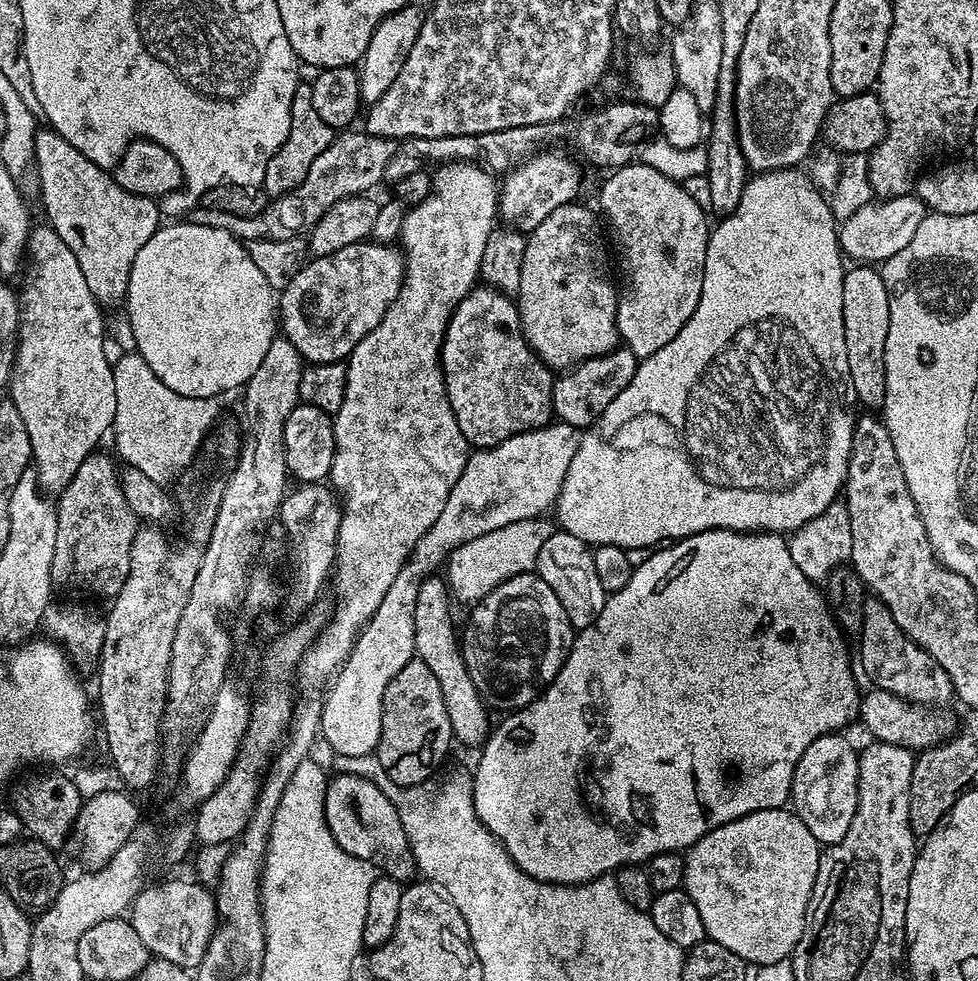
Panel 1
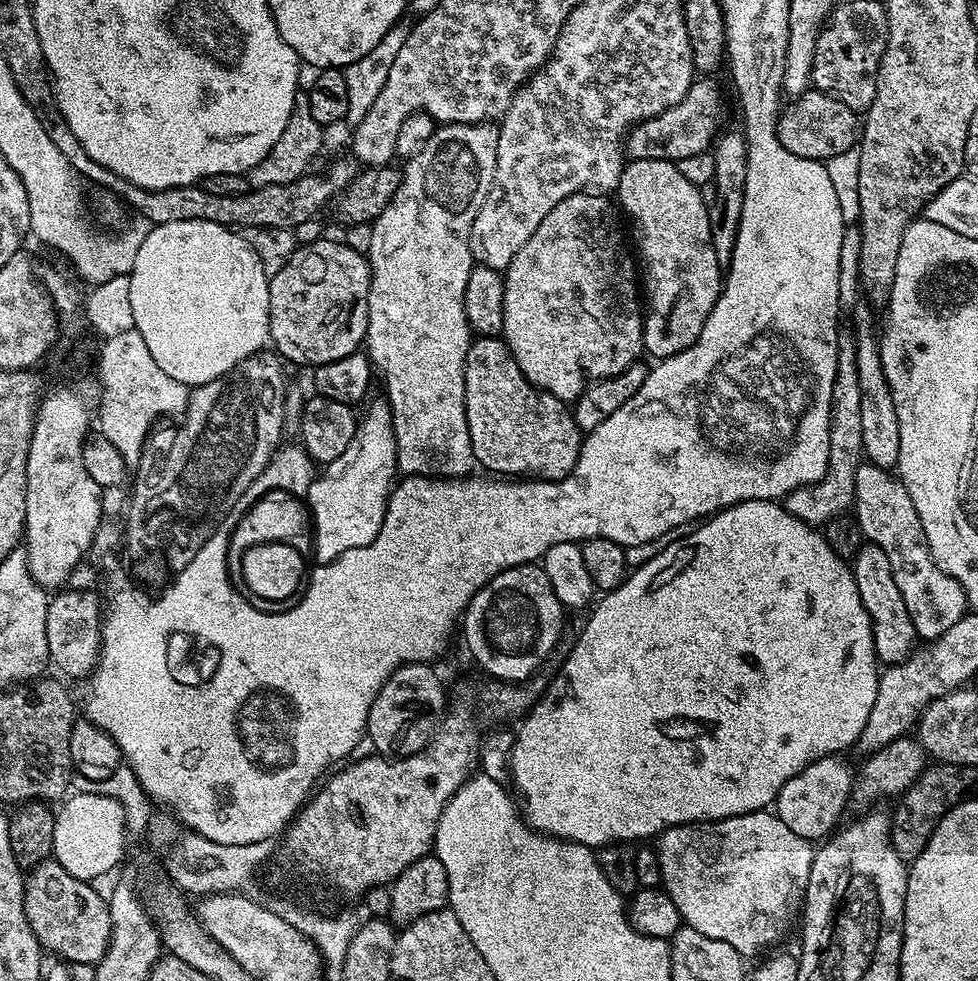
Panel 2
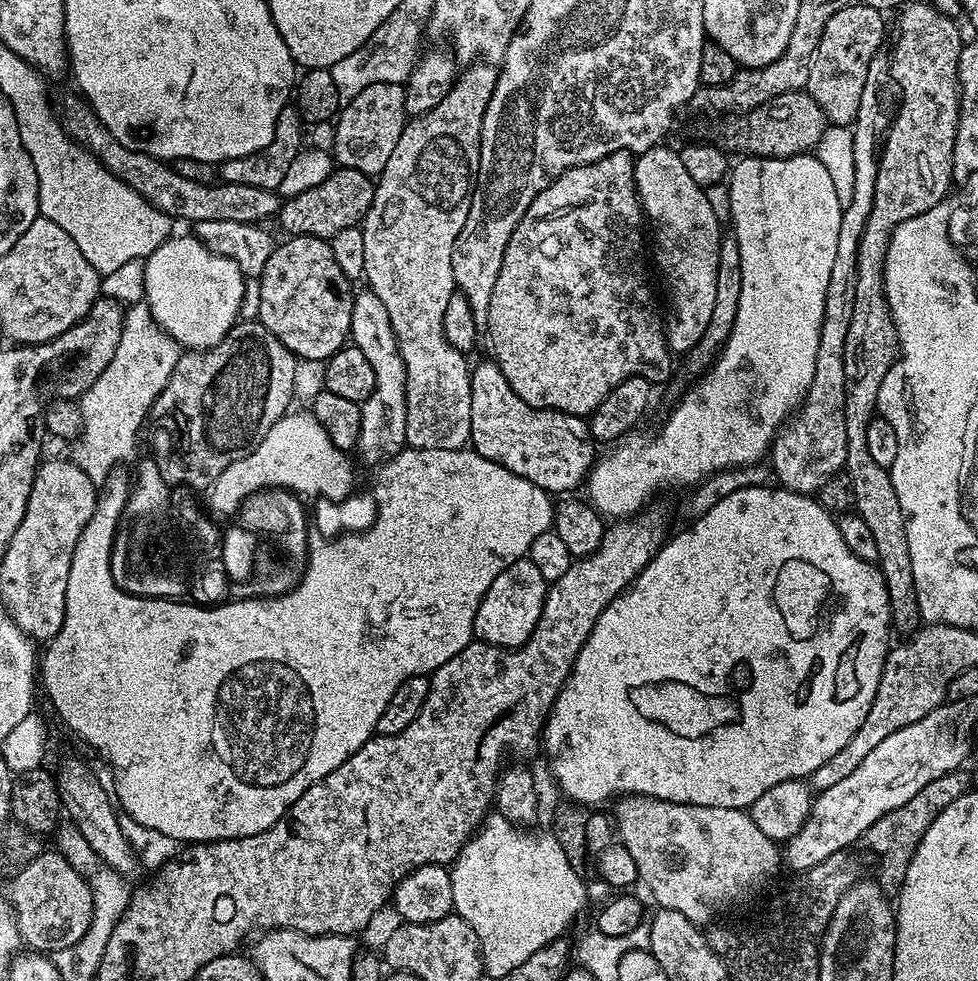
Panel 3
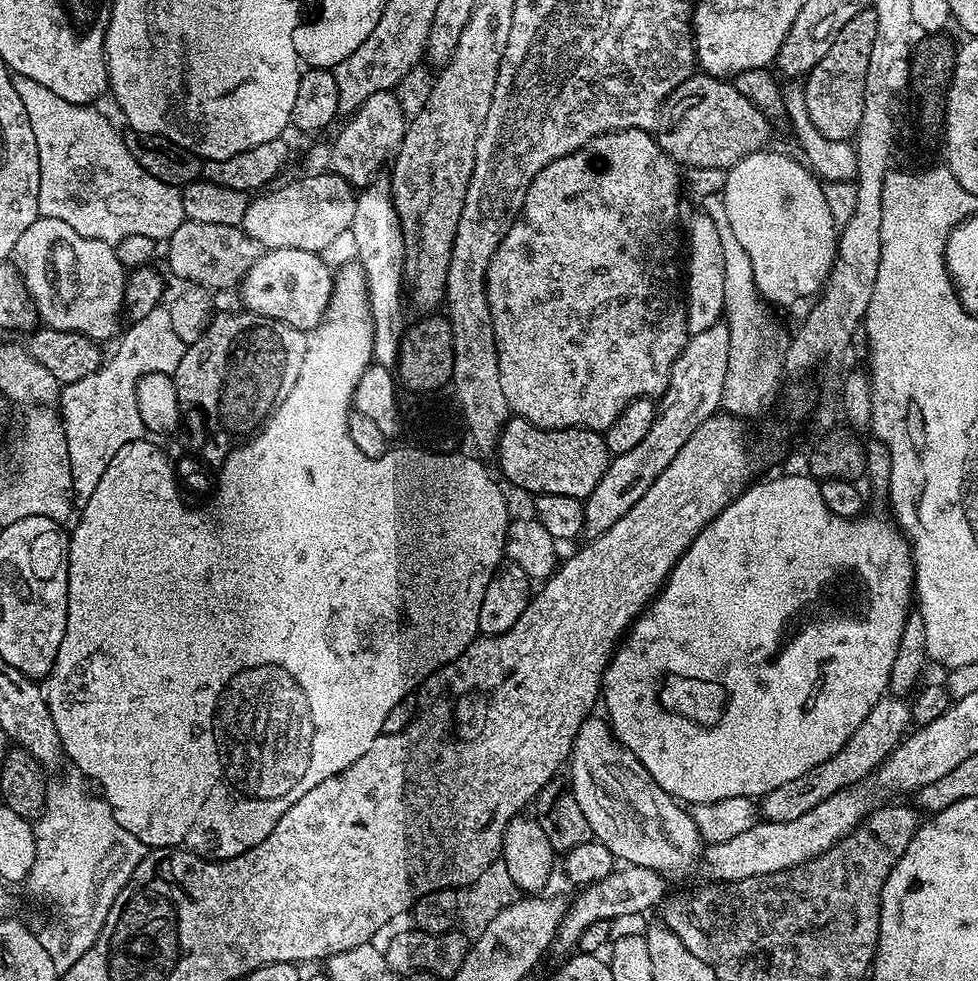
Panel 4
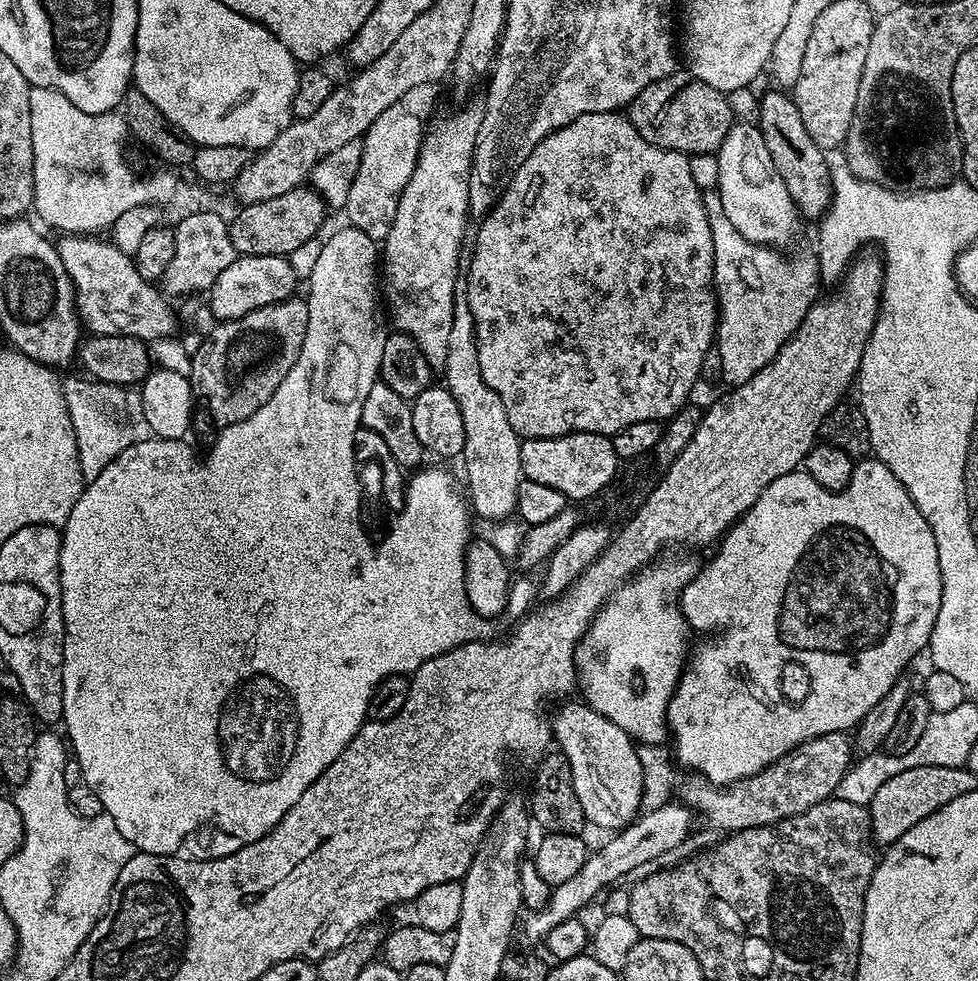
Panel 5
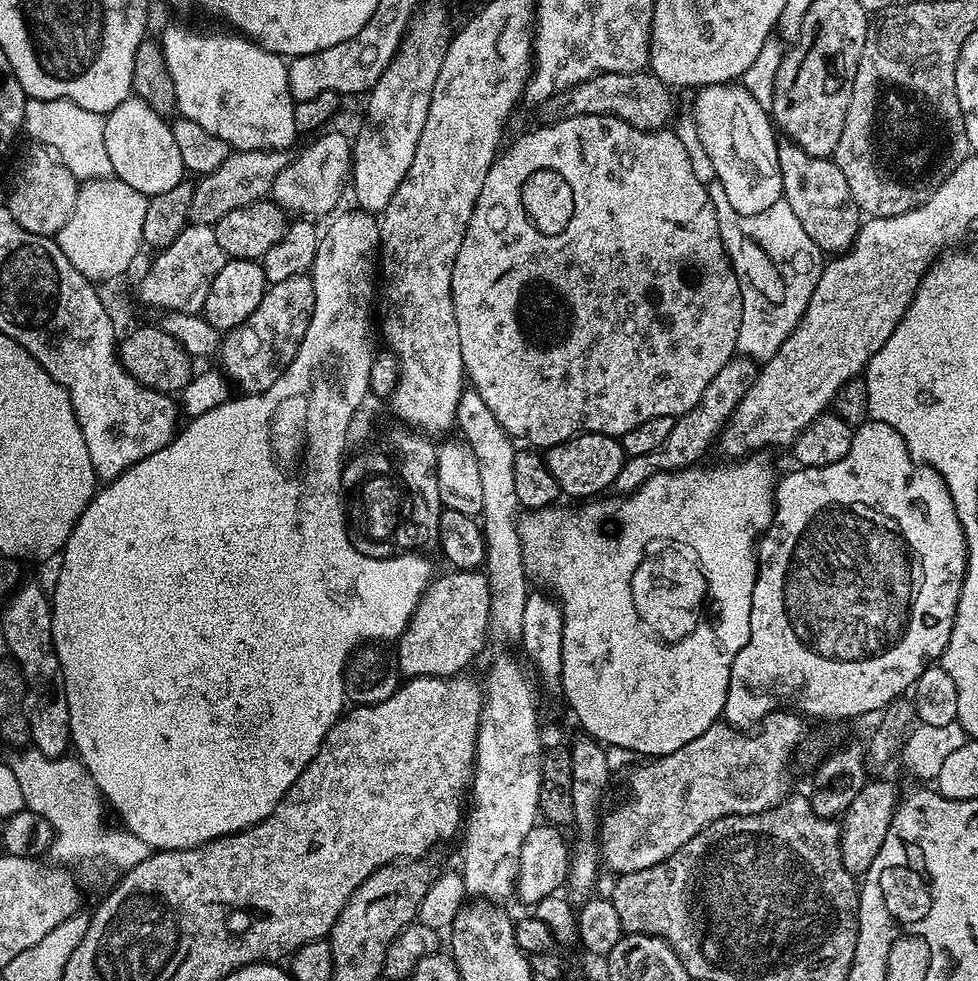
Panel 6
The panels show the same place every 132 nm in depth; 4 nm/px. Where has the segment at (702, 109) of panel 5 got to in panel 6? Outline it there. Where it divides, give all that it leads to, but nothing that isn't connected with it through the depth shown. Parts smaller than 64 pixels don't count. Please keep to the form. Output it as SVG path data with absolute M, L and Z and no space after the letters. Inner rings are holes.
M651 71L603 72L586 82L578 82L565 92L554 94L546 103L539 105L538 112L544 122L590 114L616 116L643 132L654 132L669 127L672 111L676 108L676 100L672 96L675 96L673 89L652 75Z

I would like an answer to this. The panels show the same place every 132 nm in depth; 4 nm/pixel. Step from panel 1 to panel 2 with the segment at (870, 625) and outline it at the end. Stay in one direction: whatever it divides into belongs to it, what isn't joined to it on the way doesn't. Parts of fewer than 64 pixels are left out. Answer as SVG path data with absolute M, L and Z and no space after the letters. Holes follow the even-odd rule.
M861 543L852 555L850 567L858 586L858 598L862 598L862 606L872 620L873 650L877 661L884 666L901 664L912 655L918 637L914 622L906 610L906 602L902 602L898 582L894 582L894 570L890 570L890 558L886 558L886 550L876 544Z

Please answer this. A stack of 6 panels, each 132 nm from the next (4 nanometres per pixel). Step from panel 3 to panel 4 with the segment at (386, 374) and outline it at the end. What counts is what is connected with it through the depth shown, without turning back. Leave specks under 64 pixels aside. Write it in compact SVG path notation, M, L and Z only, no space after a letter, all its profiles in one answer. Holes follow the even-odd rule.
M377 178L367 188L359 189L354 206L354 222L350 229L356 247L358 263L366 274L370 294L370 314L374 322L372 359L377 364L395 369L400 339L404 337L406 319L400 301L400 284L406 280L406 237L392 201L392 185L387 179Z

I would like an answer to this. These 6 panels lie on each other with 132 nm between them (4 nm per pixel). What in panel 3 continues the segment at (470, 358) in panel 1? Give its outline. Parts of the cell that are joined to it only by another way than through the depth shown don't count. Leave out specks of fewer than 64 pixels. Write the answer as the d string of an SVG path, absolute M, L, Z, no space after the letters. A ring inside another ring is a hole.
M495 362L480 364L477 368L475 365L471 374L470 444L475 452L518 474L518 478L526 478L526 482L532 482L544 492L575 493L572 491L585 483L598 456L589 421L583 416L539 409L522 402Z

